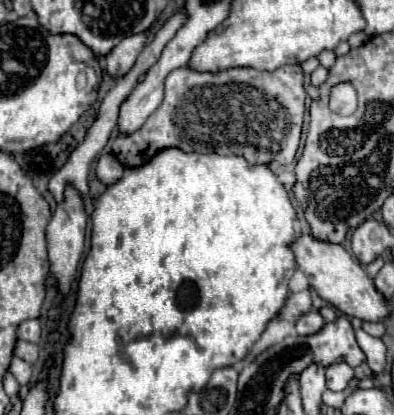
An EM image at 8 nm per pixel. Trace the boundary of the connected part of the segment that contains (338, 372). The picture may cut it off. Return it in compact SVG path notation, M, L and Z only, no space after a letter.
M333 363L327 367L327 387L331 391L343 391L353 377L353 369L347 363Z

